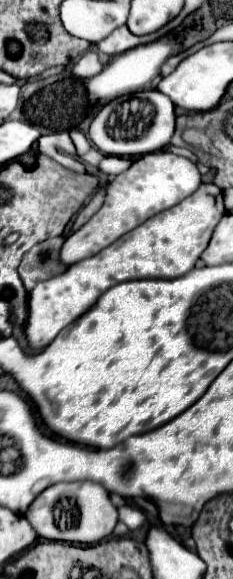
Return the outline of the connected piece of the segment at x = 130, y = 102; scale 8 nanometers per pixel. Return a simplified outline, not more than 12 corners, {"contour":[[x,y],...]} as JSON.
{"contour":[[158,90],[108,102],[90,140],[104,154],[144,156],[174,134]]}

